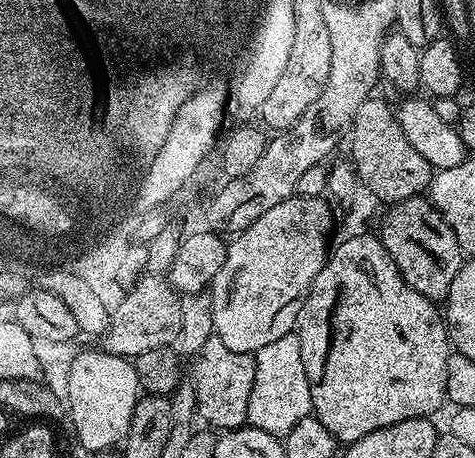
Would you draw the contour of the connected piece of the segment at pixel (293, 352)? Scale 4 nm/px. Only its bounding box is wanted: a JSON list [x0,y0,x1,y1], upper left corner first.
[246,332,312,438]

